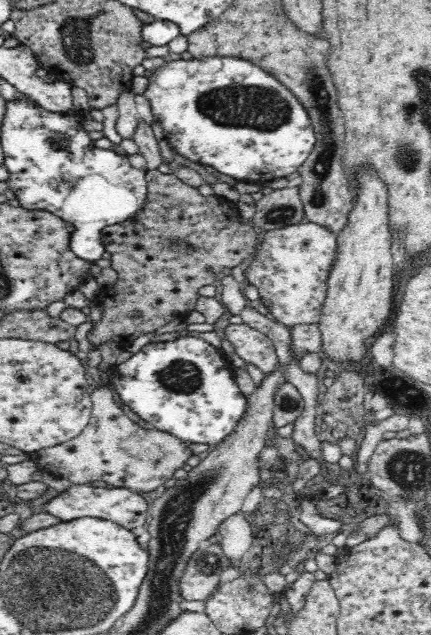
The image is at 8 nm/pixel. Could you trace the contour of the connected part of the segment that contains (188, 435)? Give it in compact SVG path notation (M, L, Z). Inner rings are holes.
M180 336L173 341L149 342L123 363L115 364L108 372L111 389L116 389L123 404L138 417L152 423L158 431L171 433L189 443L220 443L234 431L246 411L244 396L234 377L234 367L216 348L196 336Z

